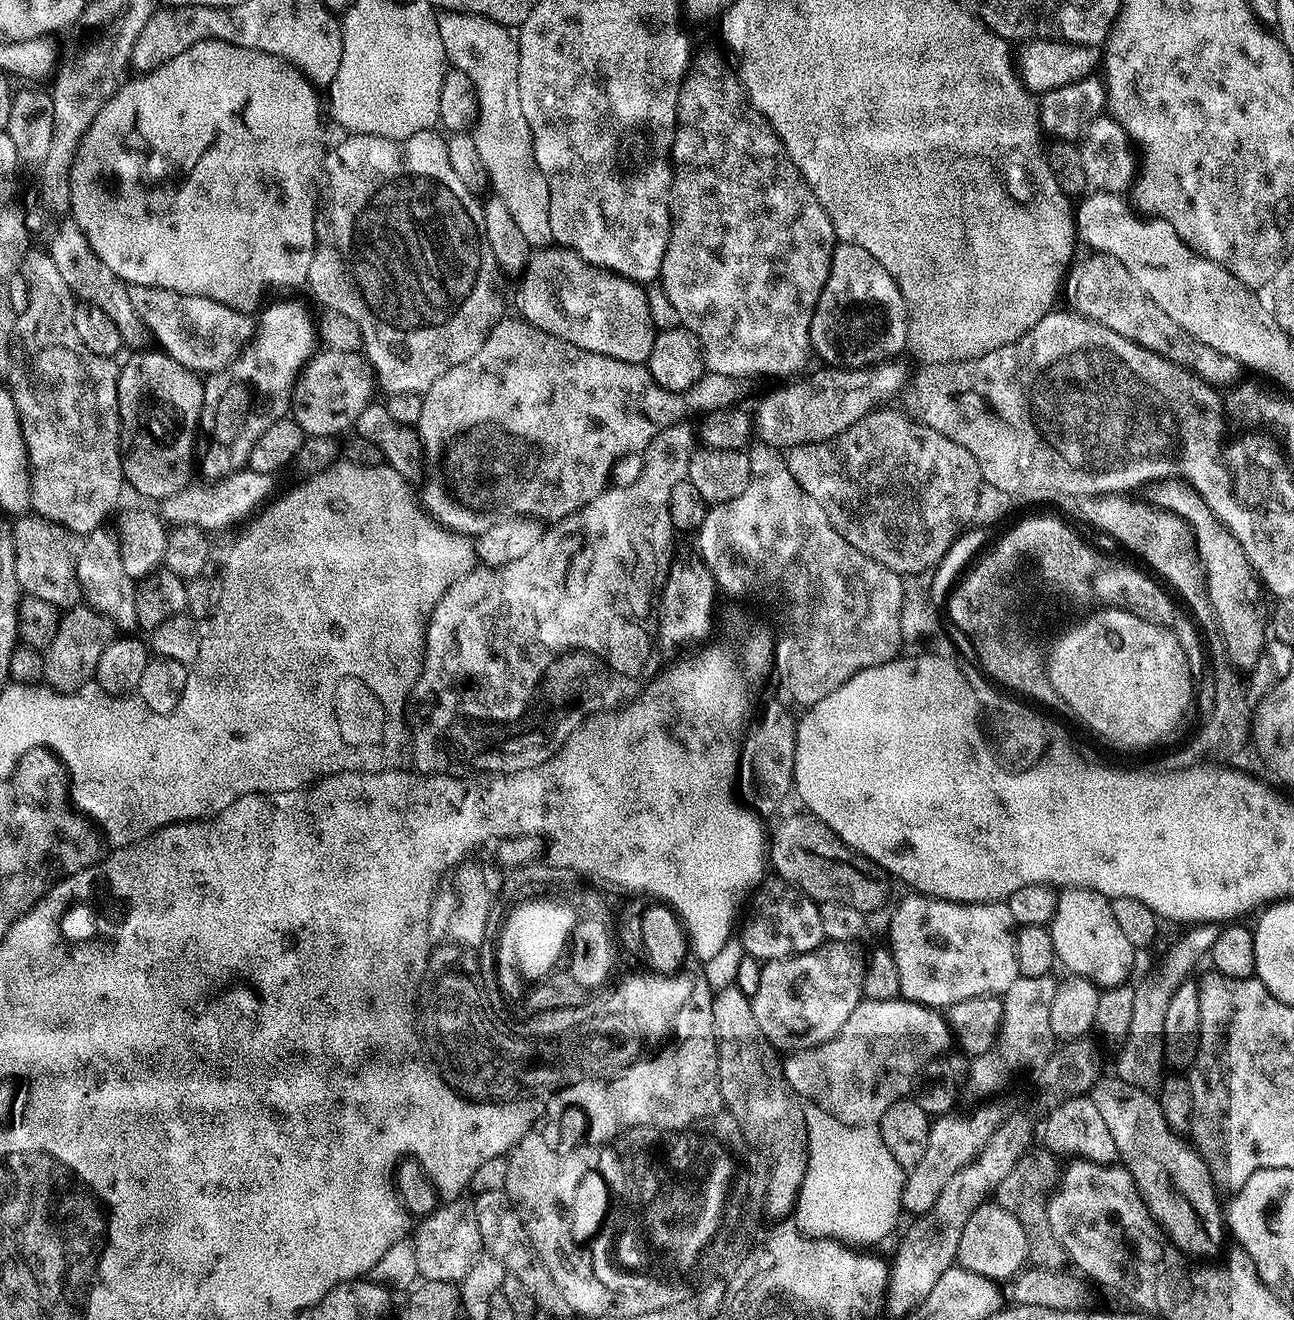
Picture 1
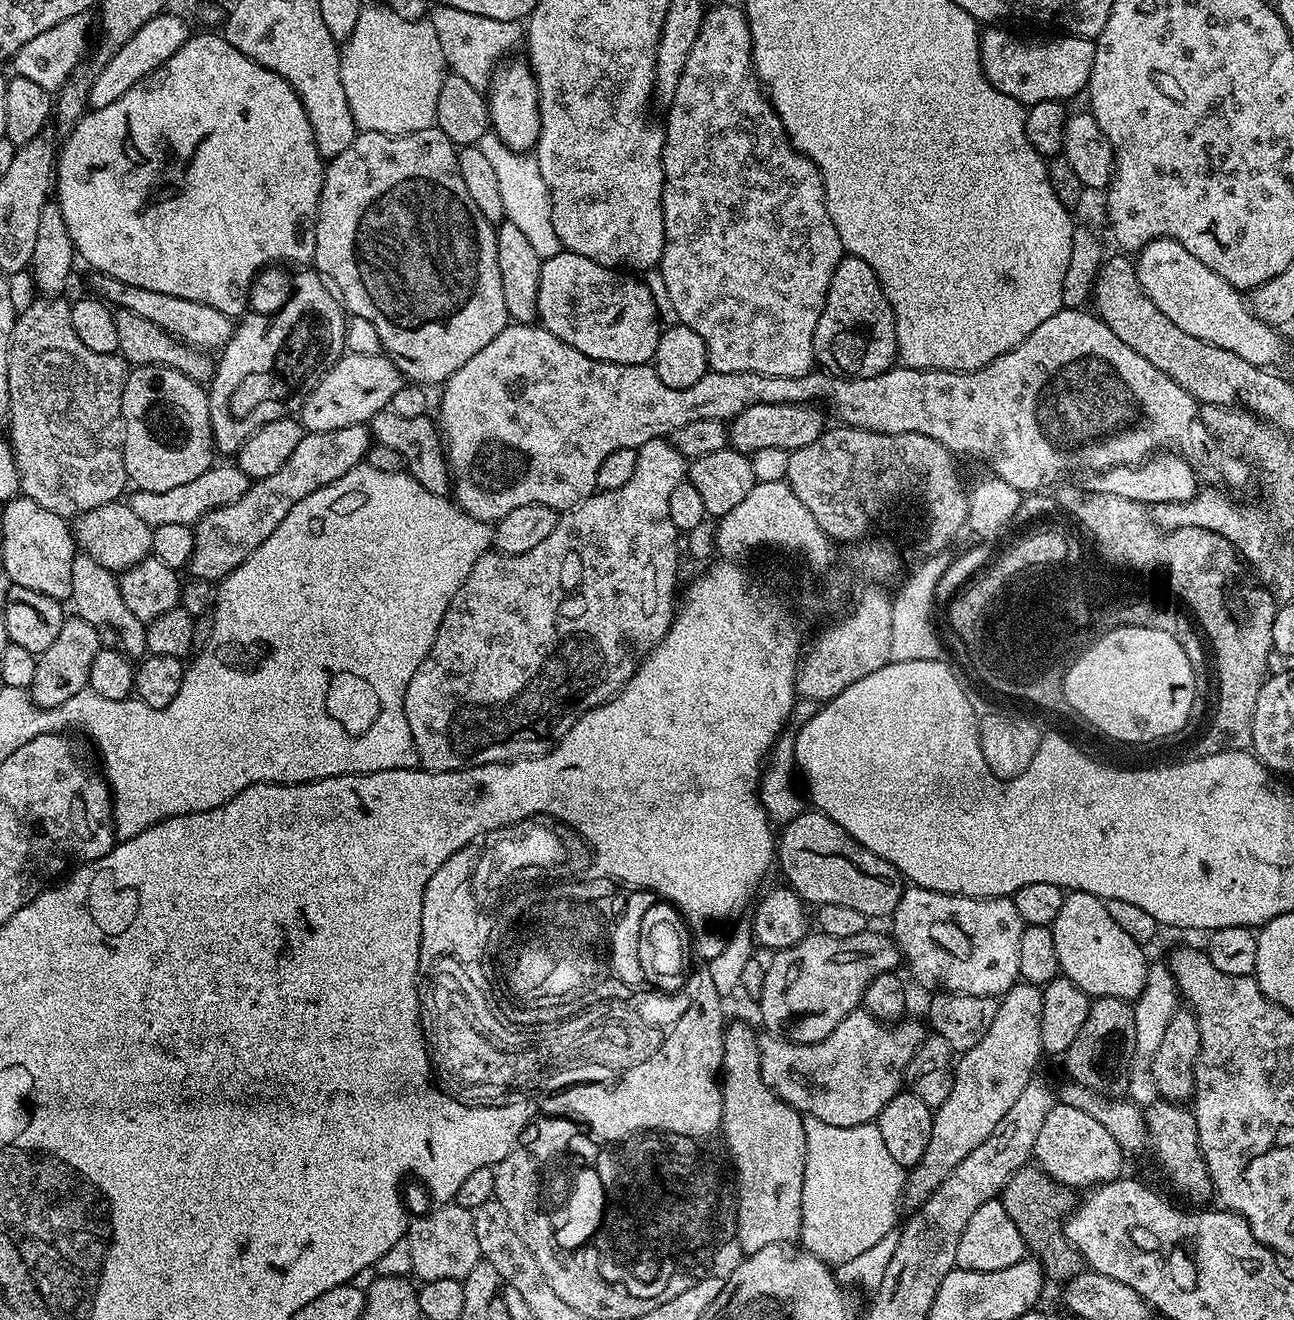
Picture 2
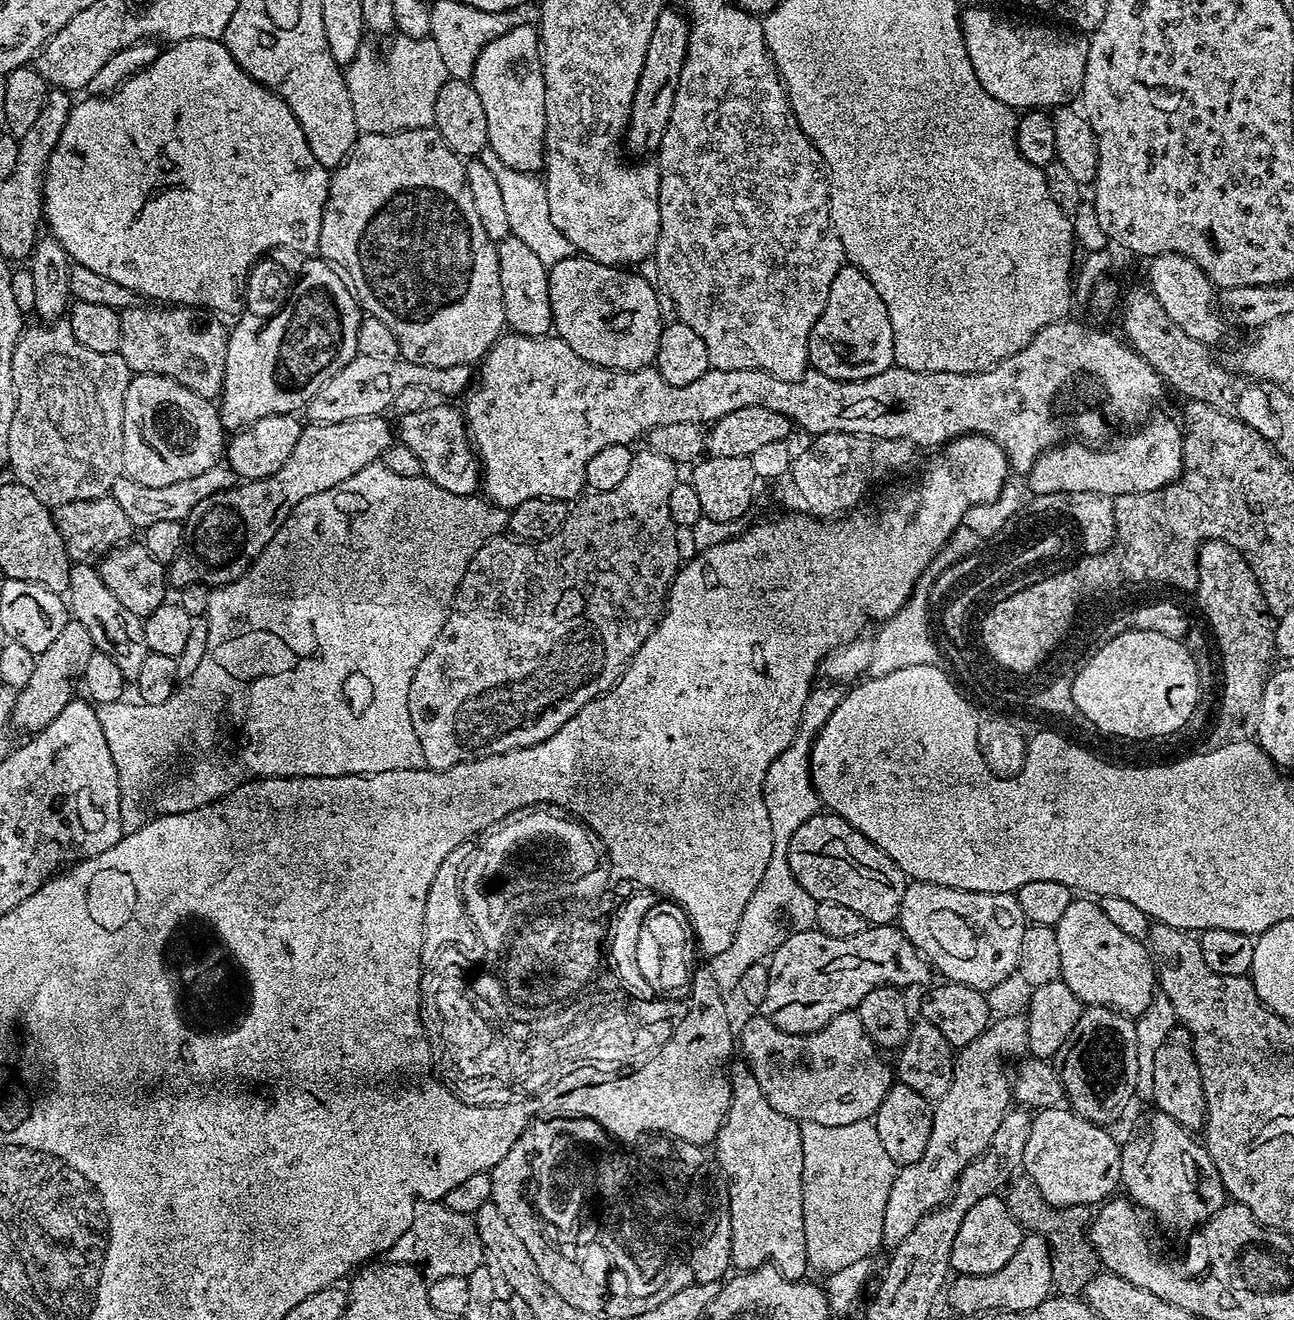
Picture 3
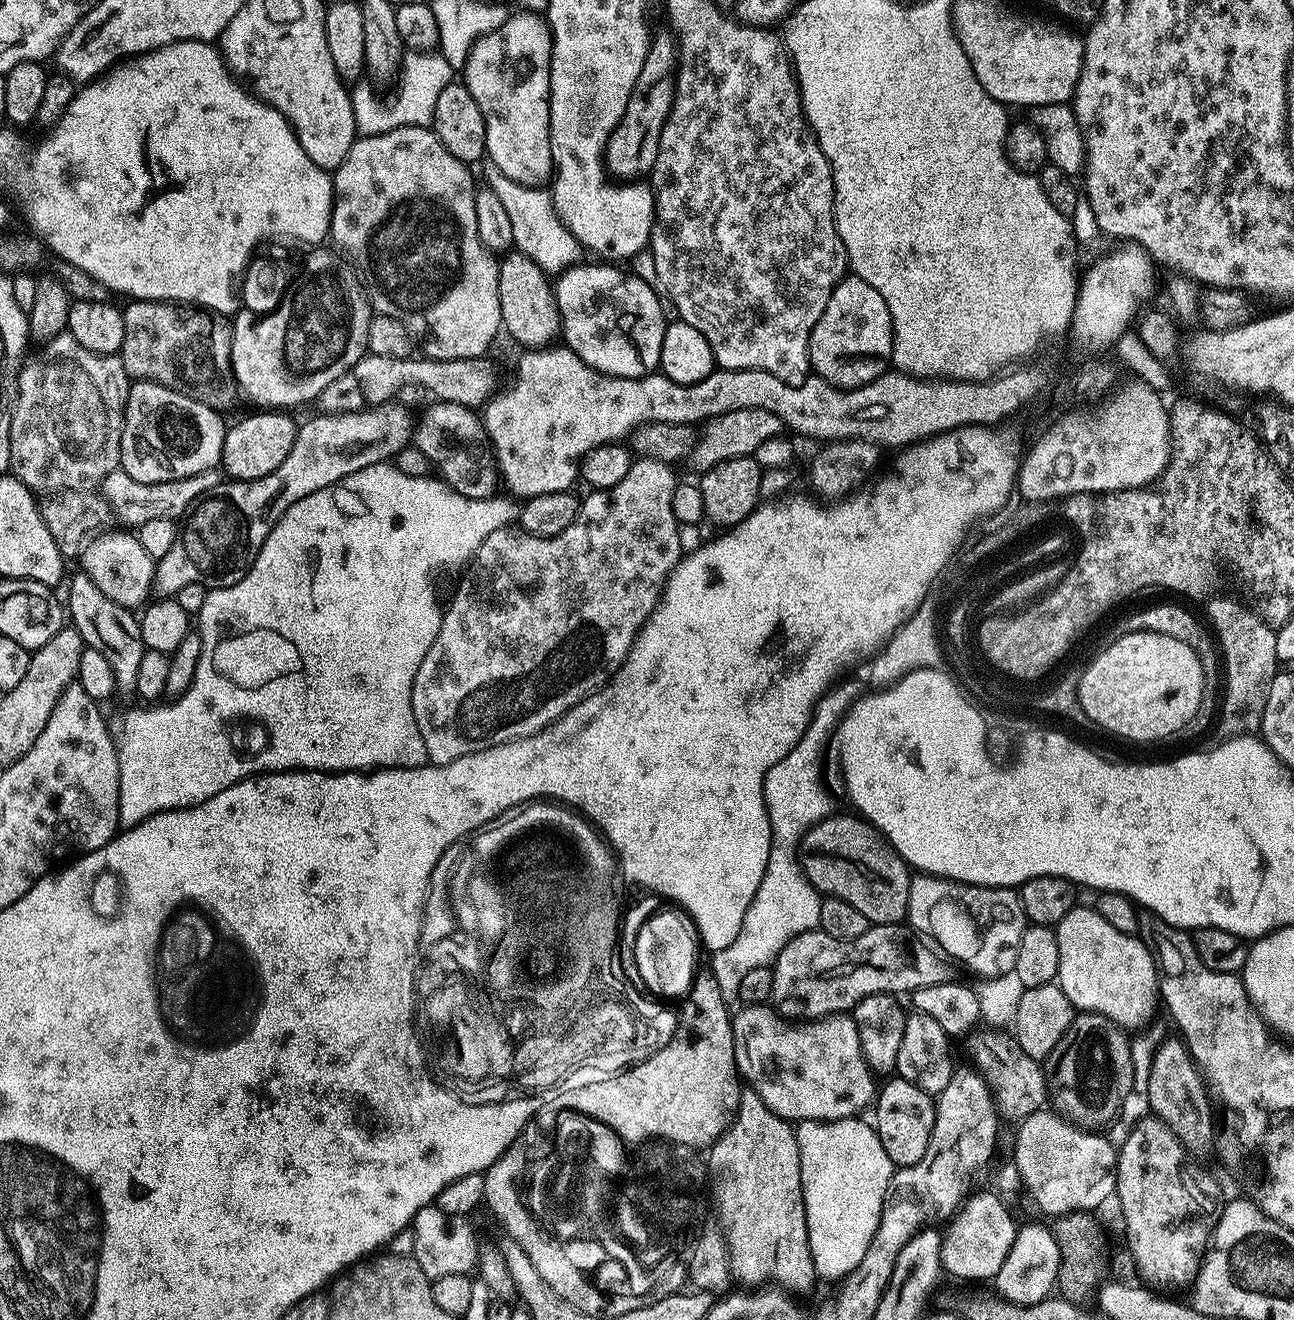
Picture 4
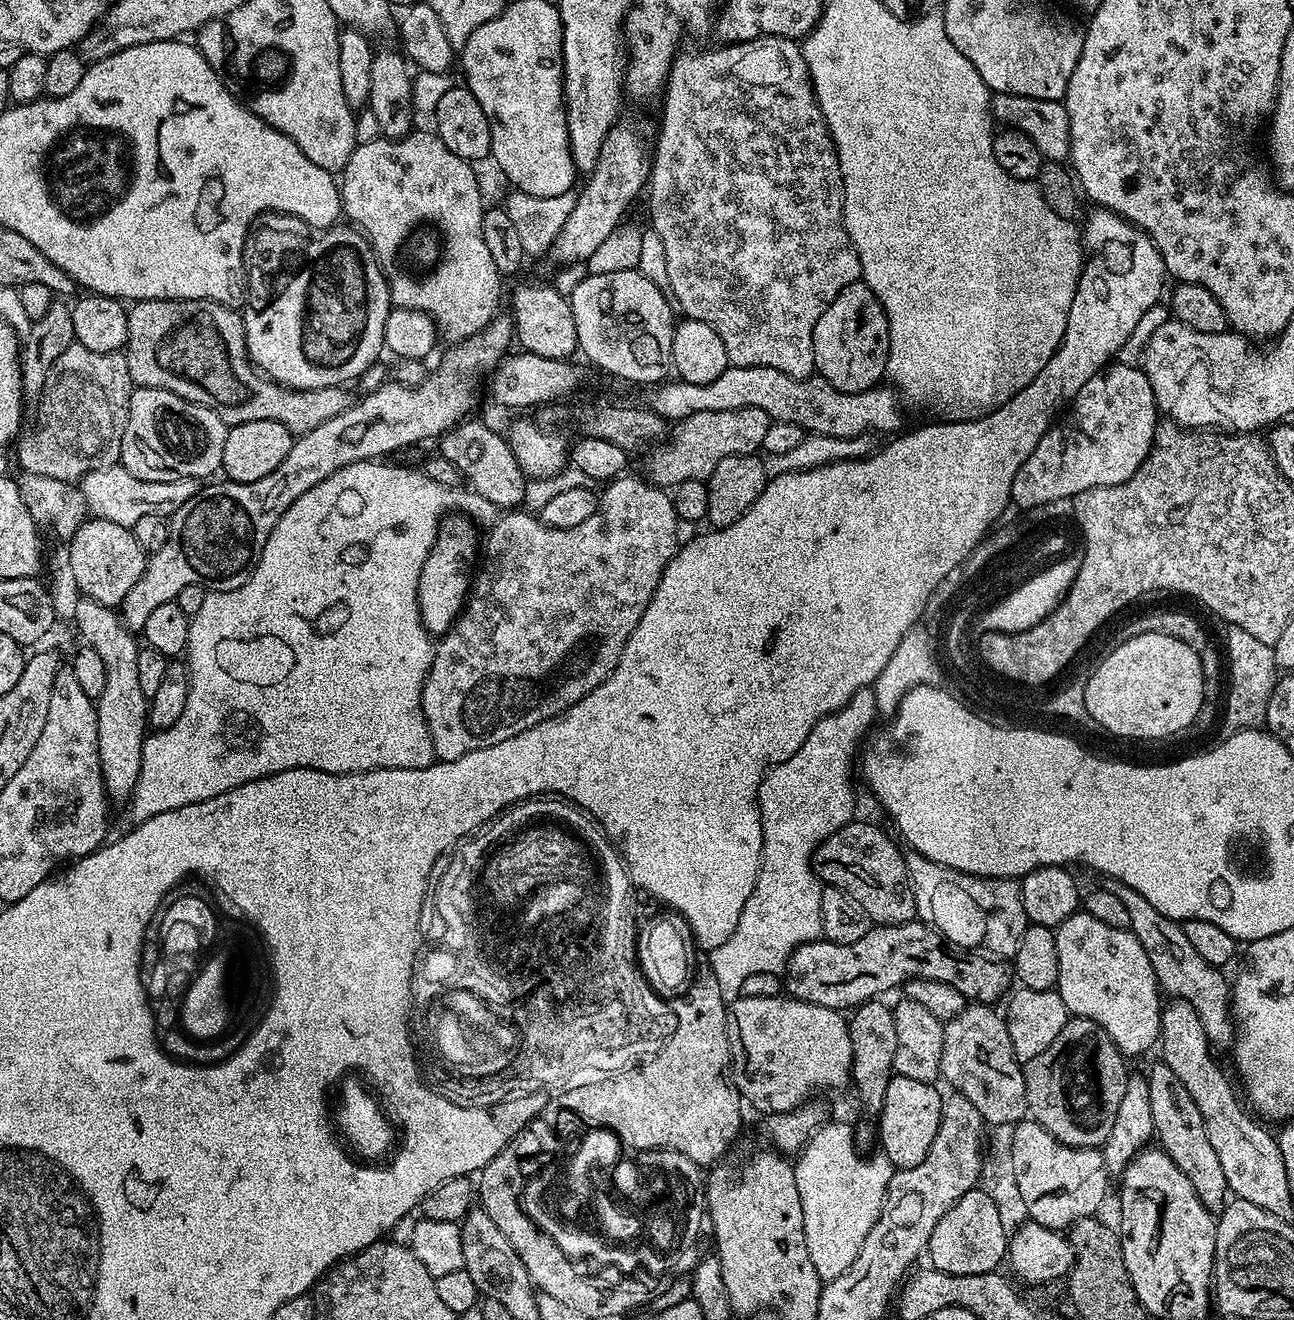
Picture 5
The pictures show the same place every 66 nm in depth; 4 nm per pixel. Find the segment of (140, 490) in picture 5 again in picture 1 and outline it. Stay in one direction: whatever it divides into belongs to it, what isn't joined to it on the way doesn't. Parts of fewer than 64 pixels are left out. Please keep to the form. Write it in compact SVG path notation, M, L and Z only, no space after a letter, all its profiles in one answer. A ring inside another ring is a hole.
M245 466L239 472L231 472L228 476L209 479L208 484L189 482L178 494L170 494L165 500L159 501L158 515L161 520L175 526L198 526L205 530L220 528L230 524L239 516L244 516L255 504L260 504L272 490L272 476L258 474Z

